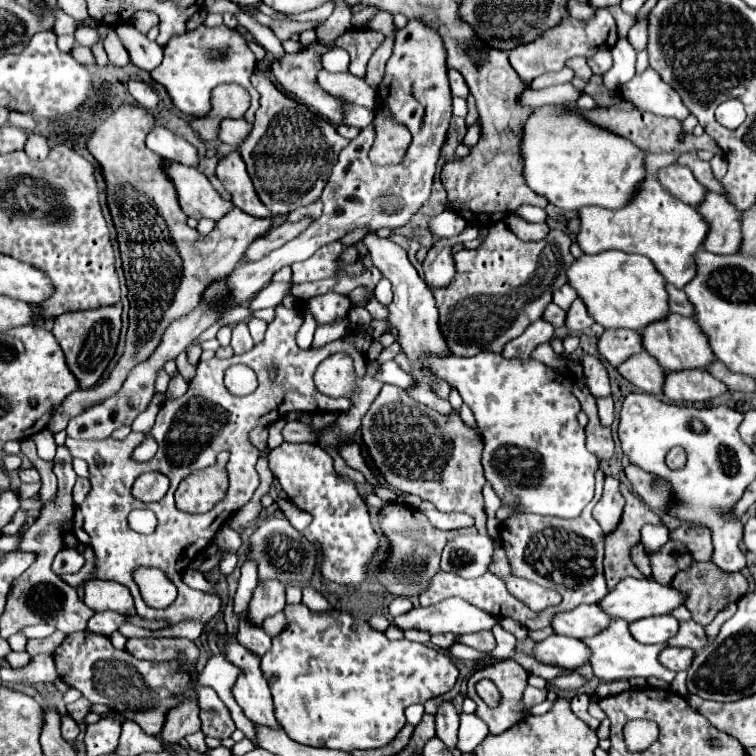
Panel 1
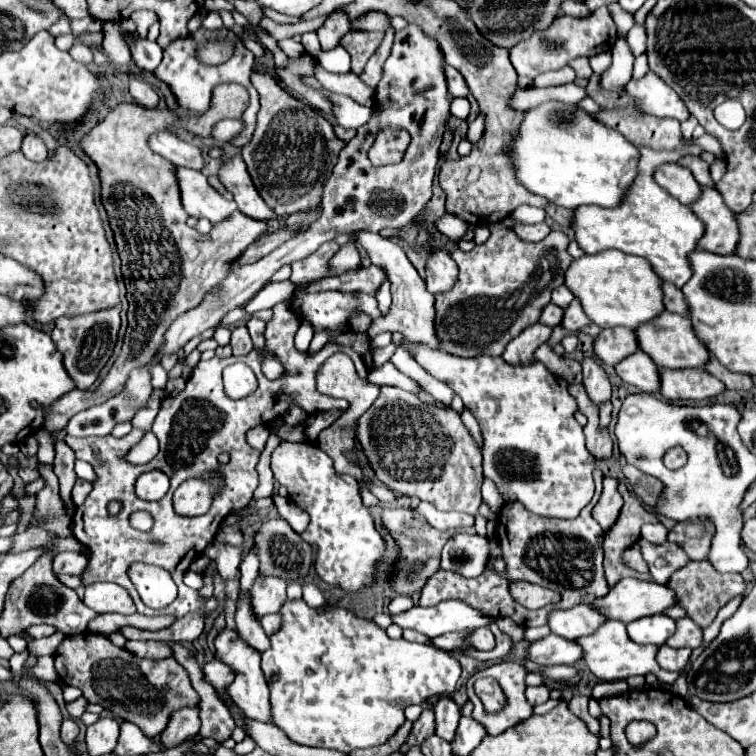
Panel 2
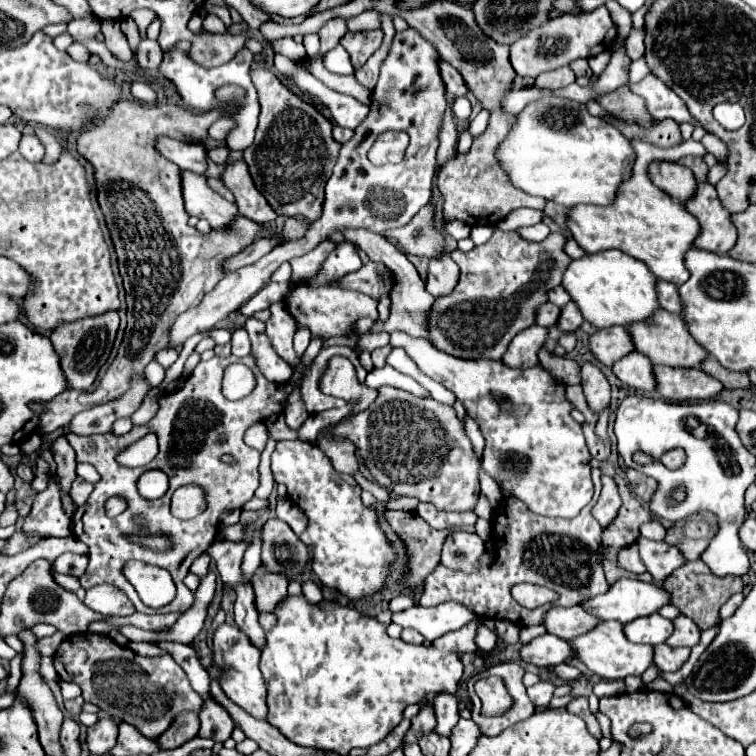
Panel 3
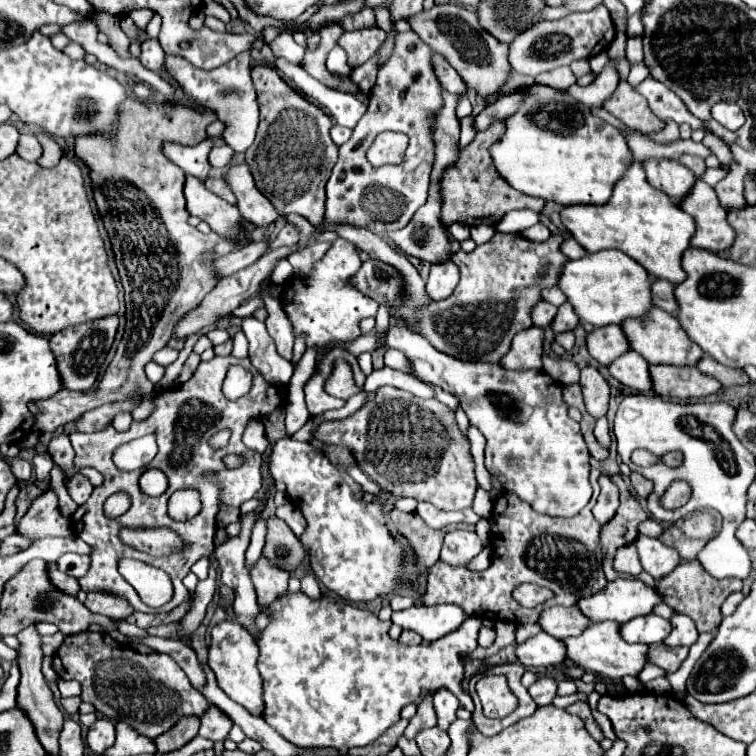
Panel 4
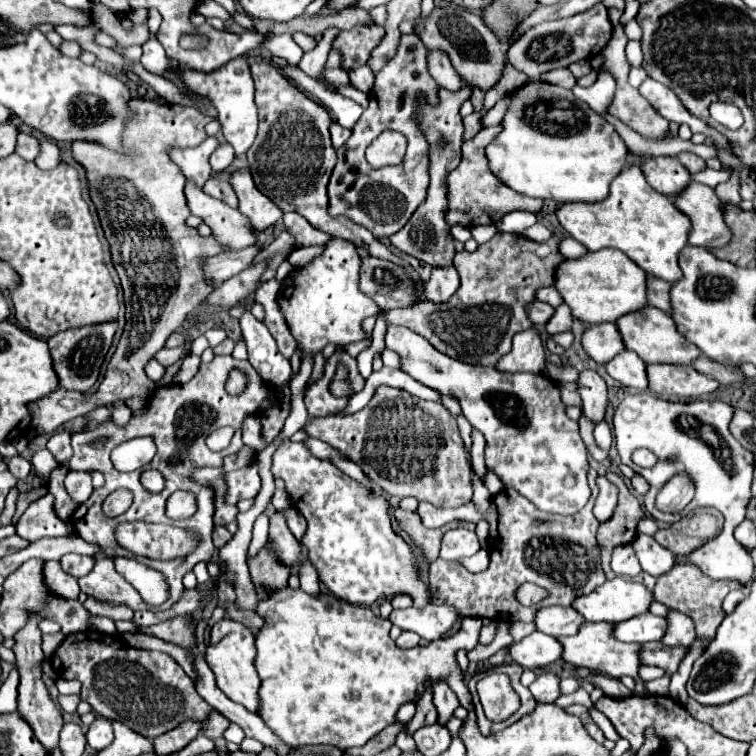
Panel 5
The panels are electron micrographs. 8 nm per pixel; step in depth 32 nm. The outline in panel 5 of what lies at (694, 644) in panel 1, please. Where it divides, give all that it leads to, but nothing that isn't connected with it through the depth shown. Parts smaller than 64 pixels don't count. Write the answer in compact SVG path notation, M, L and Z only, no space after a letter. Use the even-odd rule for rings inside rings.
M670 610L668 614L668 632L662 638L662 644L666 646L690 646L696 640L696 630L694 630L694 622L682 614L682 612L674 612Z

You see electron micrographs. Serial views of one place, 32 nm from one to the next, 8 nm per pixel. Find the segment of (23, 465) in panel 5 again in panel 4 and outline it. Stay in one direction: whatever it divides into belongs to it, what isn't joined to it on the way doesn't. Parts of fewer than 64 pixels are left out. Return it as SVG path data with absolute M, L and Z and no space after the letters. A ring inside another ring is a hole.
M14 460L12 462L12 474L18 478L18 480L30 480L32 478L32 466L26 462L26 460Z

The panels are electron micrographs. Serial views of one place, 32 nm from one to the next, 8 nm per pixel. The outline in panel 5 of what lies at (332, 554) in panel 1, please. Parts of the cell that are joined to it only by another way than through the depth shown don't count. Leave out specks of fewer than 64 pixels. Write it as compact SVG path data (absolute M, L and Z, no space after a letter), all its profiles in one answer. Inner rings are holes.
M282 440L272 456L272 474L274 478L282 478L286 484L286 492L290 498L290 504L296 506L296 510L308 520L306 534L302 536L302 546L306 548L306 554L312 562L312 566L318 572L320 582L334 592L338 598L352 602L352 604L372 604L378 598L392 596L392 594L410 594L414 600L414 606L422 608L428 604L430 588L420 580L420 574L416 570L418 558L412 554L410 546L392 532L390 528L390 514L388 514L388 500L380 496L378 492L368 492L362 484L354 482L350 476L346 476L342 470L338 470L332 462L316 458L304 442L290 442Z

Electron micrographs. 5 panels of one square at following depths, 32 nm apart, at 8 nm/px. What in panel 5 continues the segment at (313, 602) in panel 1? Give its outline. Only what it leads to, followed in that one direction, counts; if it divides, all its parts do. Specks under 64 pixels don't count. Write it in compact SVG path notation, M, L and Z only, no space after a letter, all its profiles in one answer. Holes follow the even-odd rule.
M304 558L302 564L300 564L300 588L306 594L310 594L310 596L318 596L320 594L318 574L314 572L314 566L308 562L308 558Z

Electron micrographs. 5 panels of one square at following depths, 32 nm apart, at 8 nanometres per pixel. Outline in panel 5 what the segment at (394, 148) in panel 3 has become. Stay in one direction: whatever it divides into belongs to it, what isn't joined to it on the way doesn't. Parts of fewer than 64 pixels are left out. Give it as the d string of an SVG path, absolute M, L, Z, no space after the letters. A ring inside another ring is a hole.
M386 130L366 150L366 160L370 166L388 166L388 164L400 164L406 152L406 136L400 132Z

